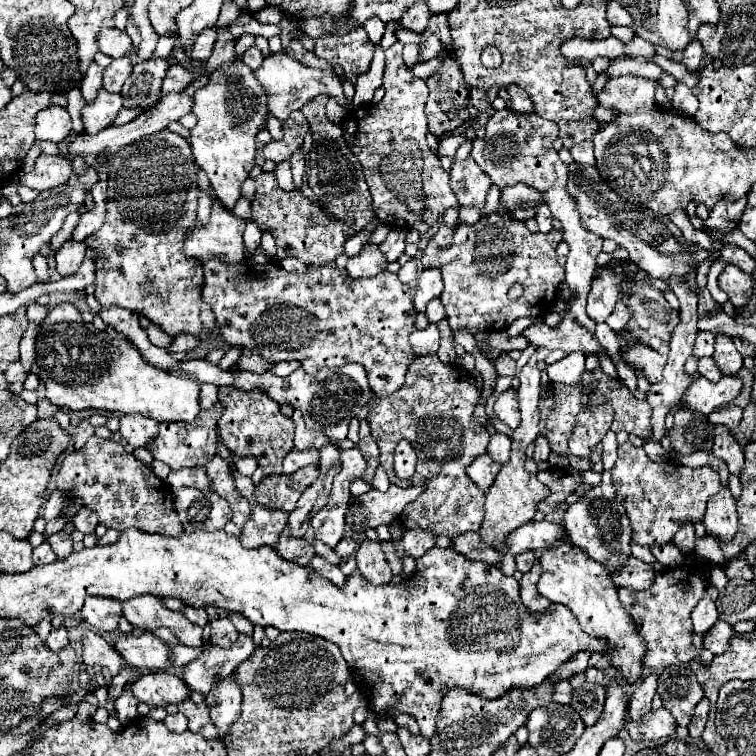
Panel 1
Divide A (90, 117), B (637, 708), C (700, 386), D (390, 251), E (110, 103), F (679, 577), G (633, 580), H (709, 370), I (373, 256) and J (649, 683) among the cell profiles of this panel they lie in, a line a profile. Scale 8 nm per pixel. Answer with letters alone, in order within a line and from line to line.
A E
B J
C
D
F
G
H
I

